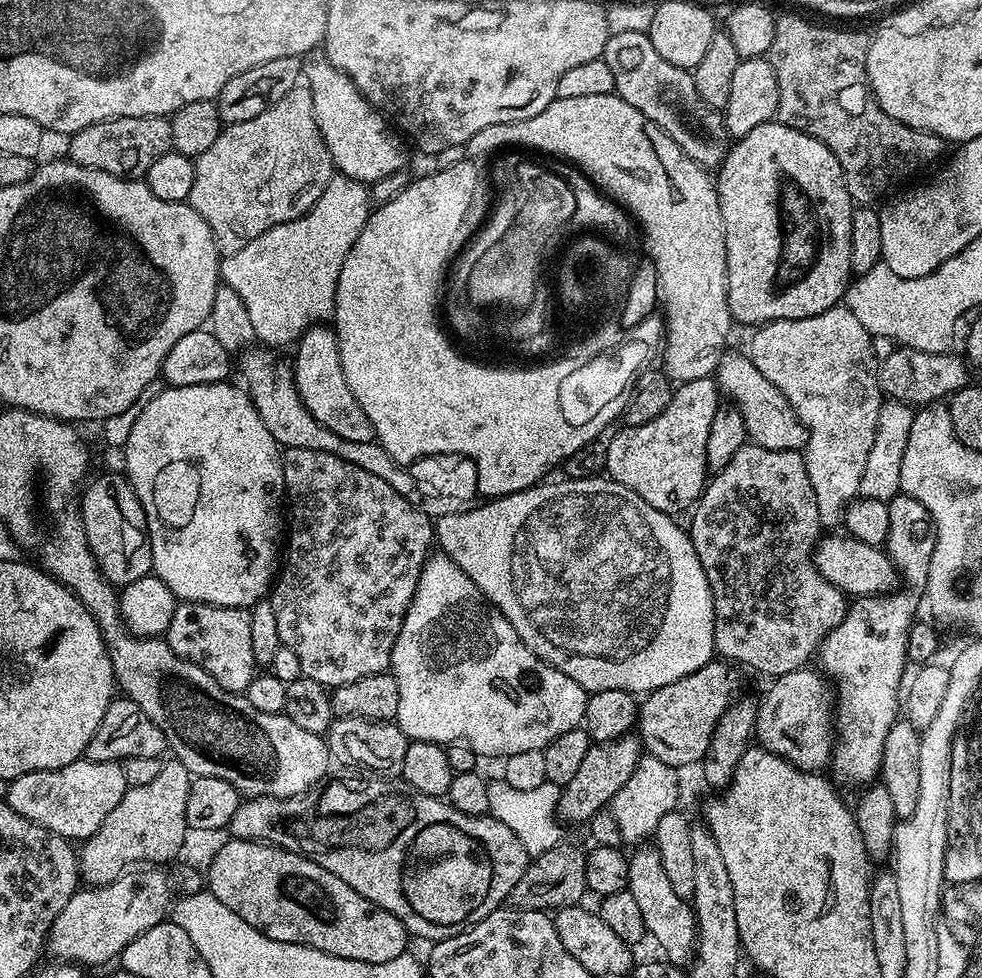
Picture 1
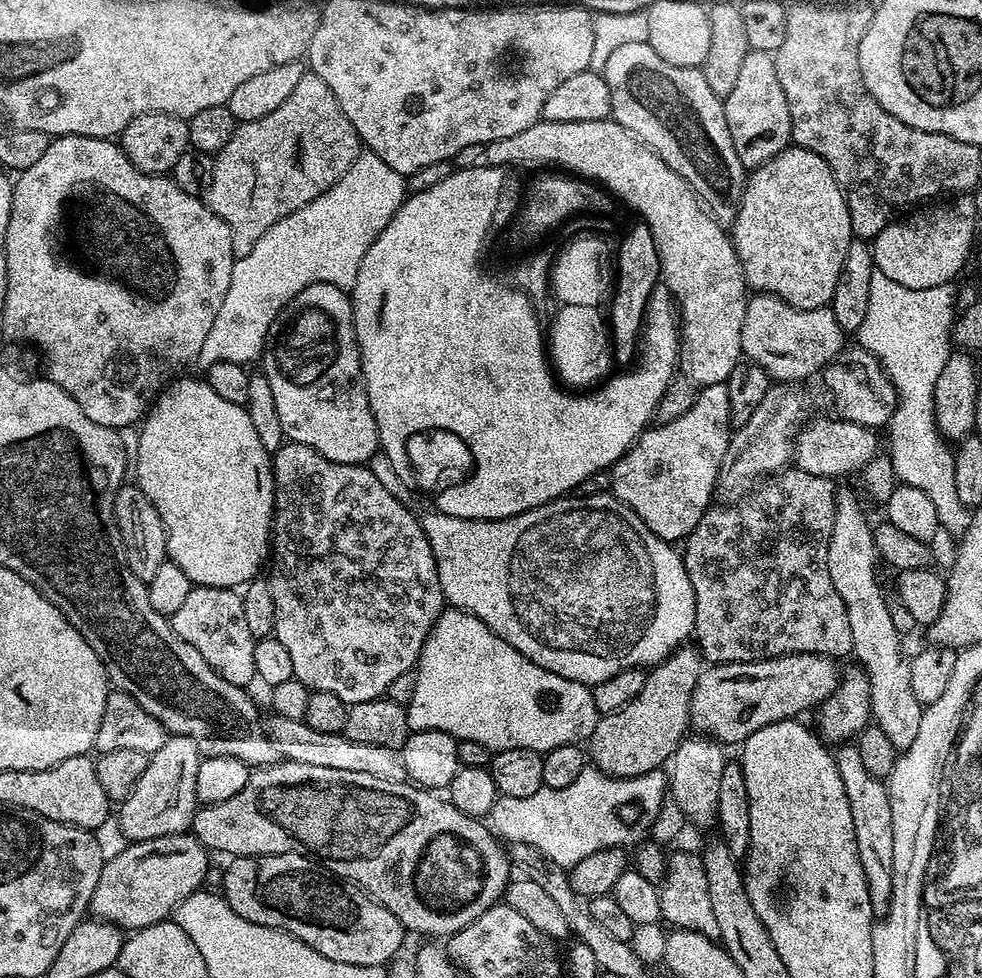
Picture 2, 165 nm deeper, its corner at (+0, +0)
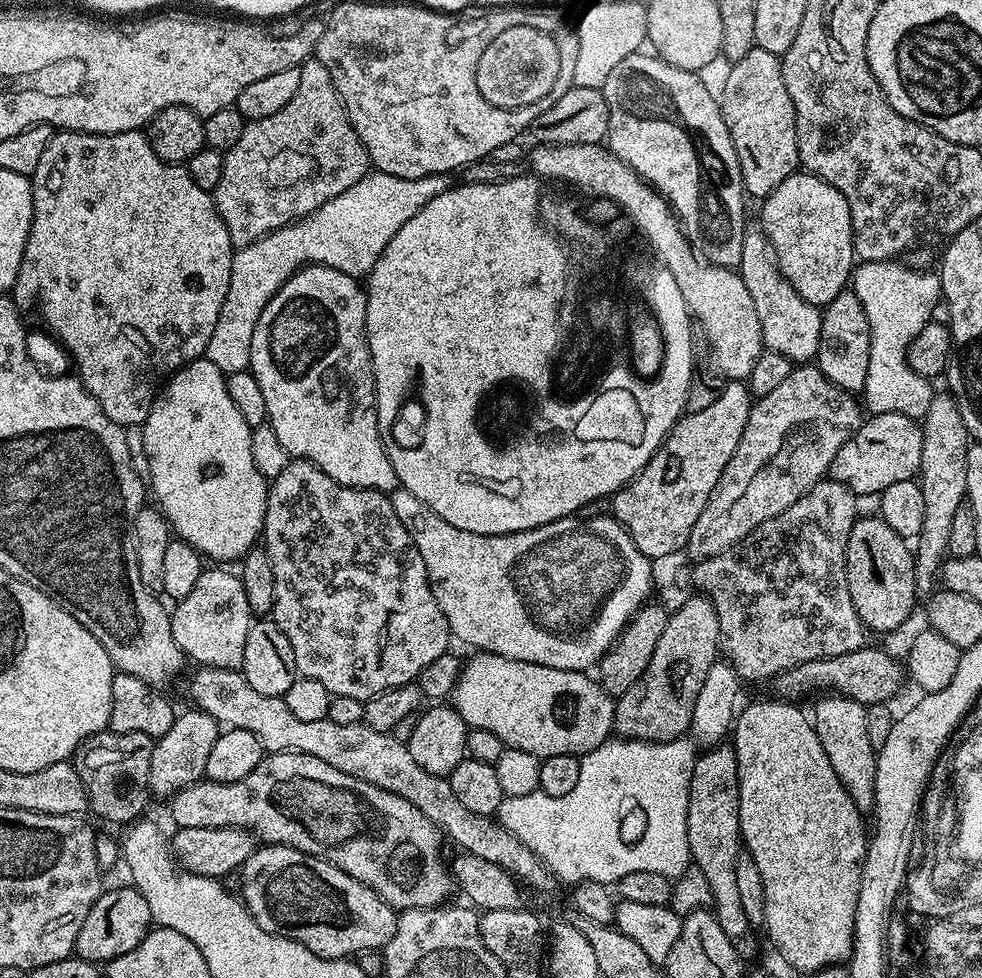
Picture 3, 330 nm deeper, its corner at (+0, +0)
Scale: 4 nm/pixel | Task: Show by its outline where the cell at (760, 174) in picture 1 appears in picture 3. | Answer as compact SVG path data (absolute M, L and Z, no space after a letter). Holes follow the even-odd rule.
M797 170L790 178L783 180L771 194L763 197L762 204L764 209L760 212L759 223L768 238L770 251L780 268L780 275L786 278L786 282L790 282L790 286L794 286L794 290L798 290L802 299L811 304L823 306L838 298L838 294L849 287L850 277L854 272L852 219L847 198L822 178Z

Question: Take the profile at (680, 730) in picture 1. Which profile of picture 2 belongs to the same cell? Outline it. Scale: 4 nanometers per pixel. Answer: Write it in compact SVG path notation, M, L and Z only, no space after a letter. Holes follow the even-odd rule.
M795 652L789 656L778 656L775 660L751 660L745 664L713 664L701 671L698 682L694 686L694 694L690 698L691 727L724 746L743 745L754 730L762 730L762 726L777 724L783 720L799 717L799 712L807 708L815 709L835 690L841 677L841 669L836 669L837 661L826 656L815 656L809 652Z

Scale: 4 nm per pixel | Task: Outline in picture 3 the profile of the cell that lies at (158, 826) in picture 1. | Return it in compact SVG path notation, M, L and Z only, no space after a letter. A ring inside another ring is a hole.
M199 710L181 711L176 717L174 726L166 730L153 743L150 758L150 782L148 787L151 795L171 798L192 784L199 784L205 779L206 762L210 759L210 749L222 731L221 725L210 714Z

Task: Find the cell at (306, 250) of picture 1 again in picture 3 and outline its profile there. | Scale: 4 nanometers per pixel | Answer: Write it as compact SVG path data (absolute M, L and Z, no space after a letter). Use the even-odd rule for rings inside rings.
M375 170L369 171L350 190L342 190L338 198L330 198L318 210L311 212L309 216L303 216L284 228L274 230L266 234L262 239L247 244L239 249L232 257L232 269L230 270L230 290L226 290L226 302L222 302L222 314L218 314L218 322L214 325L214 334L210 334L210 342L206 346L204 356L222 373L243 372L250 365L250 346L254 338L254 326L258 326L258 318L262 310L274 298L278 289L301 268L310 264L325 264L334 270L342 270L342 274L350 274L357 278L367 278L374 270L382 250L430 202L430 198L438 198L438 194L445 192L450 186L447 175L423 176L422 178L398 178L394 174L386 174Z

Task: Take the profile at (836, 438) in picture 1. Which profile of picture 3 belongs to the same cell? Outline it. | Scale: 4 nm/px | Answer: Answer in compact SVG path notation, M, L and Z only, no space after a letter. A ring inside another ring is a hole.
M749 227L745 231L738 271L742 282L746 282L746 290L750 290L754 310L758 310L765 349L782 354L794 362L815 361L822 334L821 309L802 299L798 290L794 290L794 286L790 286L790 282L786 282L786 278L780 275L768 238L759 227Z

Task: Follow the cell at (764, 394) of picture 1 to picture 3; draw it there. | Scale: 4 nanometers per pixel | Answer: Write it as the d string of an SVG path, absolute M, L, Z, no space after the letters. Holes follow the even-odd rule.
M878 412L869 415L866 422L861 423L858 431L844 443L842 450L834 454L834 462L828 467L827 475L840 484L846 485L851 492L856 493L857 497L864 498L872 495L875 497L884 492L886 486L894 486L894 482L913 479L919 473L923 449L924 430L917 421L897 412Z

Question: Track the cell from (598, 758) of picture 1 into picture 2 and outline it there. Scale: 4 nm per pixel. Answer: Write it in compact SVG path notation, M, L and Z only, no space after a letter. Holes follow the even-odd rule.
M688 647L677 648L648 672L638 698L630 698L622 710L603 713L597 719L590 737L590 760L597 770L625 780L663 769L669 763L689 731L690 698L702 671L699 651Z

